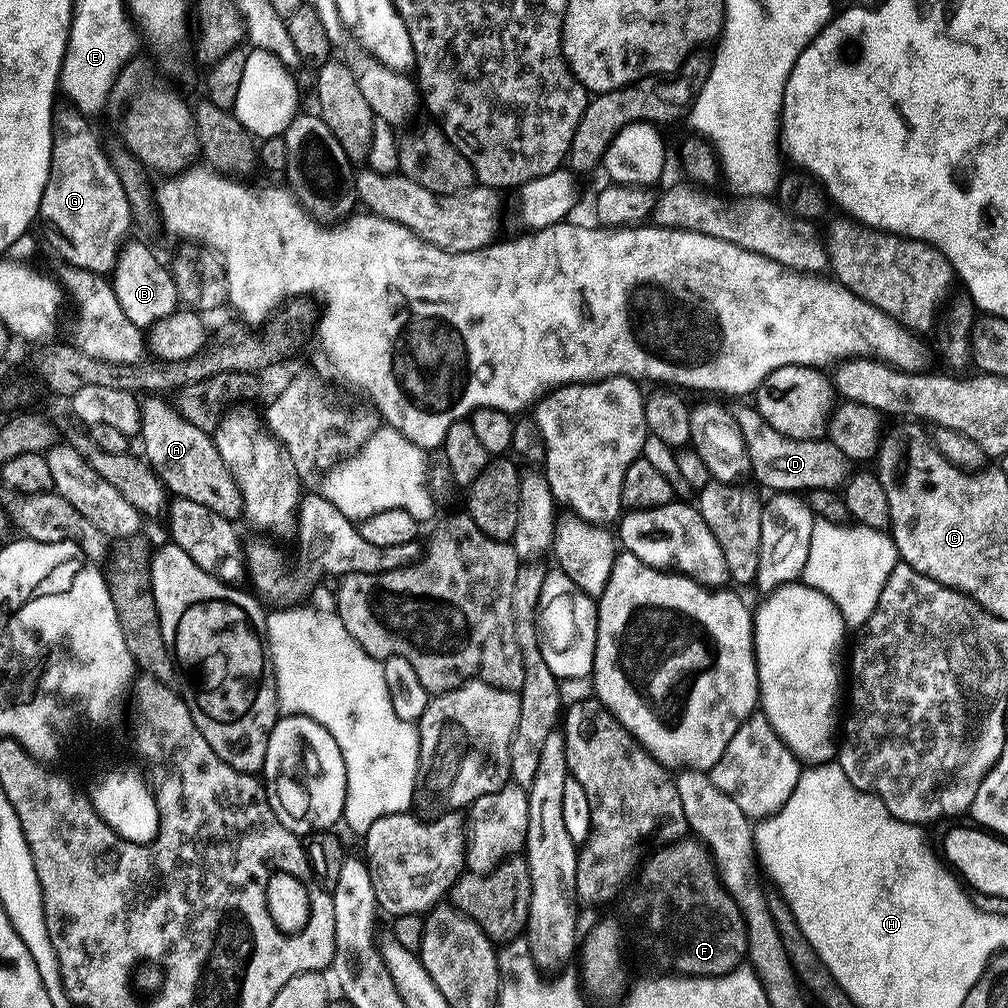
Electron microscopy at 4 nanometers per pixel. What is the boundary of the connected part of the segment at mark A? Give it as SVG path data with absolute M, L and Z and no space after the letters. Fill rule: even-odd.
M175 407L164 414L146 412L146 416L140 416L138 440L144 443L143 459L147 460L157 478L173 497L181 496L181 501L206 506L214 510L214 514L222 514L227 520L235 521L241 515L244 503L240 498L240 487L232 477L232 469L217 450L215 439L209 433L198 430L198 426L194 426L186 418L182 418Z

